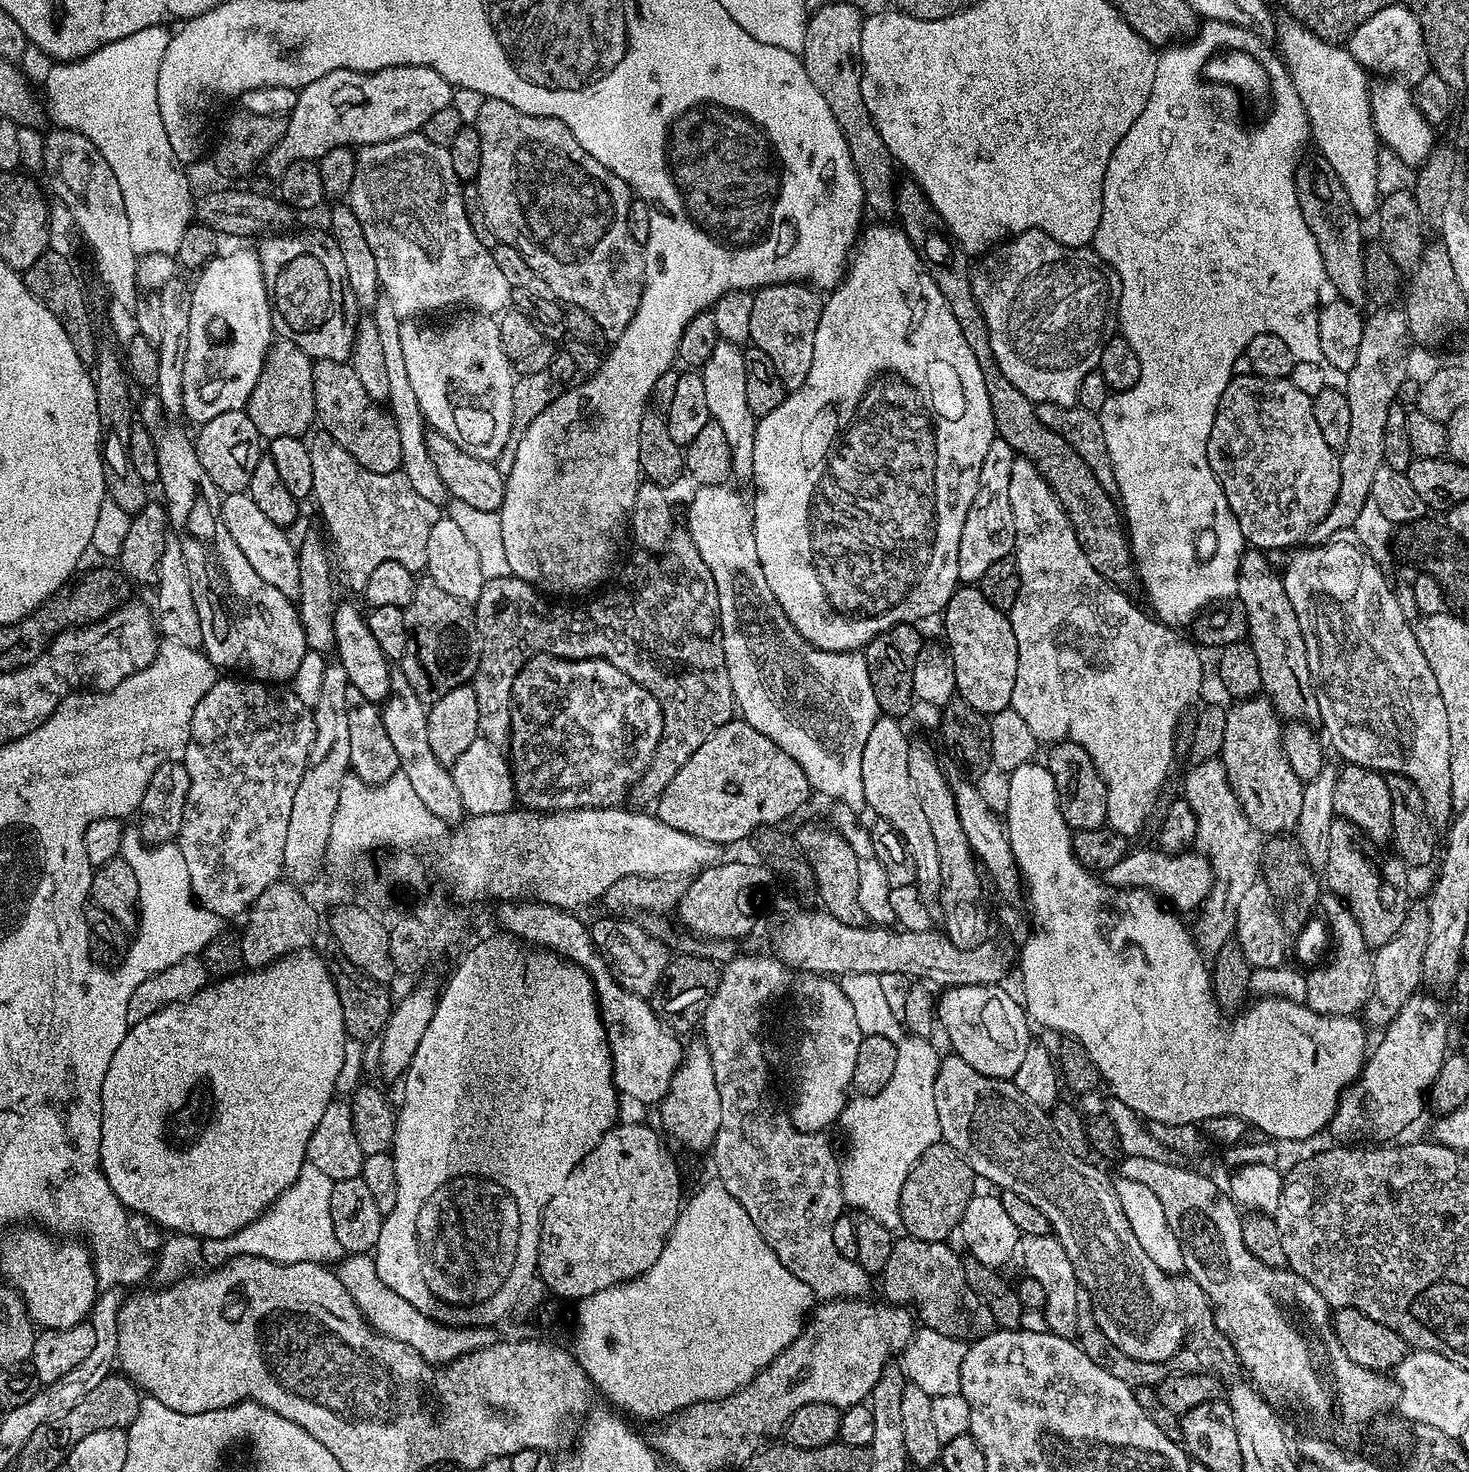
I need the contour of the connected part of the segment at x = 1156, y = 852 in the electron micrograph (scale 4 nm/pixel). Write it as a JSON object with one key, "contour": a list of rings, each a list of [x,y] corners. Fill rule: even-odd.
{"contour":[[[1158,848],[1133,849],[1105,872],[1104,880],[1115,888],[1144,888],[1175,911],[1185,914],[1193,913],[1204,903],[1213,886],[1213,870],[1207,857],[1198,852],[1189,850],[1183,854],[1168,854]]]}

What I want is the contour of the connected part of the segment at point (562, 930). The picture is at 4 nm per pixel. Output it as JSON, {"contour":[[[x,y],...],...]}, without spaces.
{"contour":[[[504,902],[499,907],[500,924],[504,927],[501,929],[505,933],[521,941],[537,940],[540,943],[537,945],[551,946],[559,955],[571,958],[588,973],[596,992],[600,1018],[604,1022],[608,1052],[612,1055],[612,1081],[616,1083],[617,1093],[640,1098],[647,1106],[659,1105],[682,1059],[682,1044],[660,1019],[657,1009],[653,1005],[651,1008],[639,993],[621,986],[614,977],[608,958],[593,942],[589,925],[576,917],[579,915],[535,902]]]}

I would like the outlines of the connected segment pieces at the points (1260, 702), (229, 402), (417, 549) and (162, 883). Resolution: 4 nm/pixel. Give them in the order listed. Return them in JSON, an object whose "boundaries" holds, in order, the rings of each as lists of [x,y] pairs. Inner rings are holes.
{"boundaries":[[[[1257,694],[1248,700],[1238,700],[1226,711],[1226,731],[1222,737],[1222,750],[1219,759],[1226,766],[1226,774],[1246,818],[1261,834],[1288,834],[1295,829],[1299,814],[1302,813],[1302,796],[1305,781],[1290,770],[1284,753],[1284,733],[1282,717],[1267,696]]],[[[255,251],[228,252],[217,254],[204,265],[196,285],[191,285],[190,322],[188,343],[184,345],[184,391],[183,415],[189,416],[196,426],[204,424],[218,414],[239,412],[245,407],[262,374],[264,359],[274,340],[272,326],[272,305],[268,303],[268,291],[264,289],[264,279],[260,260]]],[[[316,430],[311,436],[307,441],[314,469],[311,499],[320,507],[320,516],[332,535],[335,563],[344,571],[349,586],[356,594],[363,593],[370,574],[382,562],[402,562],[413,574],[423,573],[428,567],[426,542],[430,542],[434,522],[442,519],[441,509],[434,502],[426,502],[403,471],[376,474],[354,462],[329,432]]],[[[174,842],[157,844],[153,845],[149,852],[150,854],[138,854],[132,858],[135,878],[138,881],[137,927],[120,963],[110,966],[113,971],[112,976],[116,976],[116,972],[148,972],[148,978],[152,978],[154,974],[161,973],[162,970],[169,969],[170,966],[176,965],[182,960],[191,959],[203,953],[210,941],[218,937],[222,931],[221,917],[206,910],[196,901],[190,886],[190,874],[187,873],[186,861],[183,859],[180,846]]]]}

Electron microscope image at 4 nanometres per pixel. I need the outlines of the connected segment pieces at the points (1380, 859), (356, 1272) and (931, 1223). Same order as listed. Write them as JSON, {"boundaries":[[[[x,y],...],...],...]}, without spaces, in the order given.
{"boundaries":[[[[1336,818],[1330,826],[1326,873],[1330,875],[1332,884],[1344,893],[1344,896],[1348,896],[1348,900],[1352,901],[1353,910],[1356,911],[1354,918],[1359,918],[1363,925],[1362,938],[1366,938],[1366,942],[1372,941],[1372,944],[1375,943],[1381,948],[1381,941],[1390,942],[1390,938],[1394,938],[1394,934],[1398,934],[1402,922],[1408,917],[1410,911],[1410,905],[1408,905],[1408,875],[1410,872],[1403,860],[1392,854],[1387,856],[1384,850],[1373,844],[1367,834],[1358,830],[1358,826],[1354,826],[1349,820]]],[[[348,1254],[339,1261],[335,1274],[346,1286],[352,1301],[360,1308],[365,1320],[376,1331],[388,1336],[392,1340],[402,1342],[408,1348],[413,1348],[423,1360],[433,1366],[443,1366],[456,1360],[459,1356],[466,1356],[477,1348],[485,1348],[497,1343],[497,1329],[489,1326],[486,1328],[451,1328],[448,1324],[439,1324],[426,1314],[419,1312],[406,1298],[398,1298],[394,1290],[390,1290],[378,1278],[376,1261],[368,1254]]],[[[941,1142],[930,1146],[920,1155],[902,1186],[900,1222],[903,1231],[908,1231],[905,1233],[913,1240],[947,1241],[948,1235],[959,1229],[962,1214],[966,1214],[966,1206],[977,1191],[976,1184],[978,1180],[972,1167],[949,1144]]]]}

